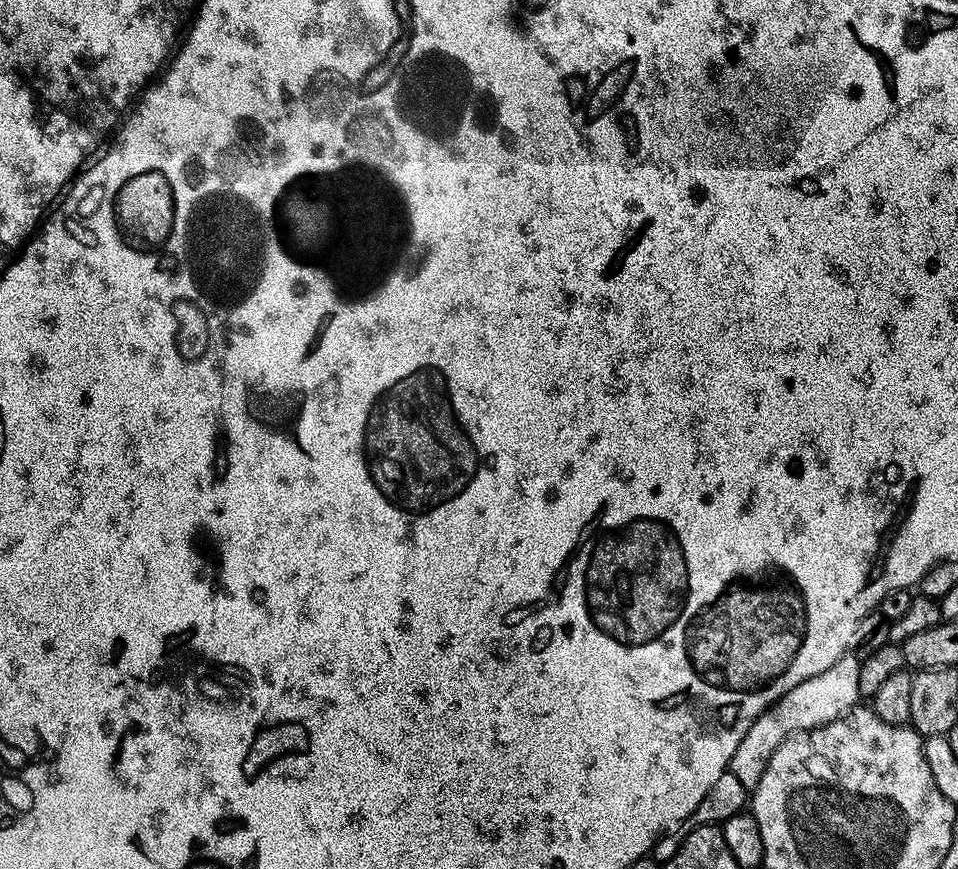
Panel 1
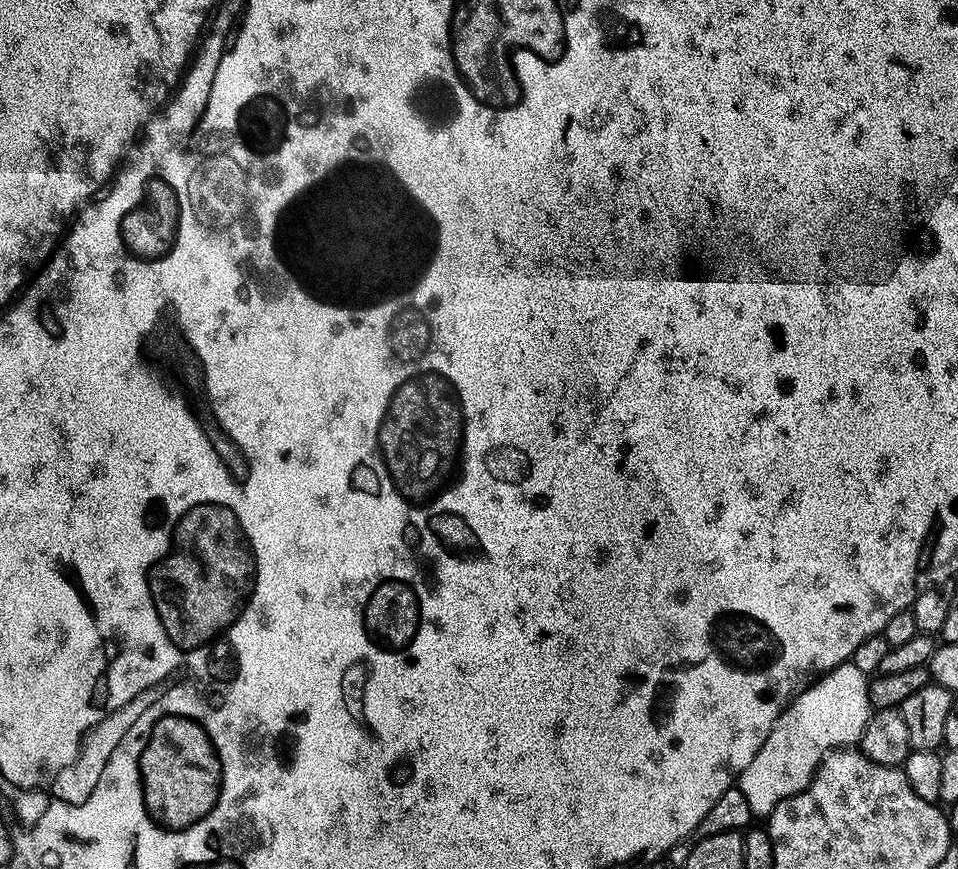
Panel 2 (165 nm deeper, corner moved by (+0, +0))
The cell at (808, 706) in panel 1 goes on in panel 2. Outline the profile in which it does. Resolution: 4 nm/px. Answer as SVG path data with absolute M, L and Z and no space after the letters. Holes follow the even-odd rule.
M845 662L837 668L828 669L817 680L820 681L817 684L809 683L781 712L780 717L774 722L766 742L762 742L758 754L754 754L754 758L750 758L750 766L746 766L746 770L742 770L739 774L738 787L742 790L742 794L746 794L746 802L750 802L753 817L768 817L774 810L774 806L778 806L778 802L806 790L816 768L829 752L835 752L838 748L859 745L863 738L863 731L866 730L869 716L874 711L868 697L869 677L864 676L863 670L856 665L856 662Z

